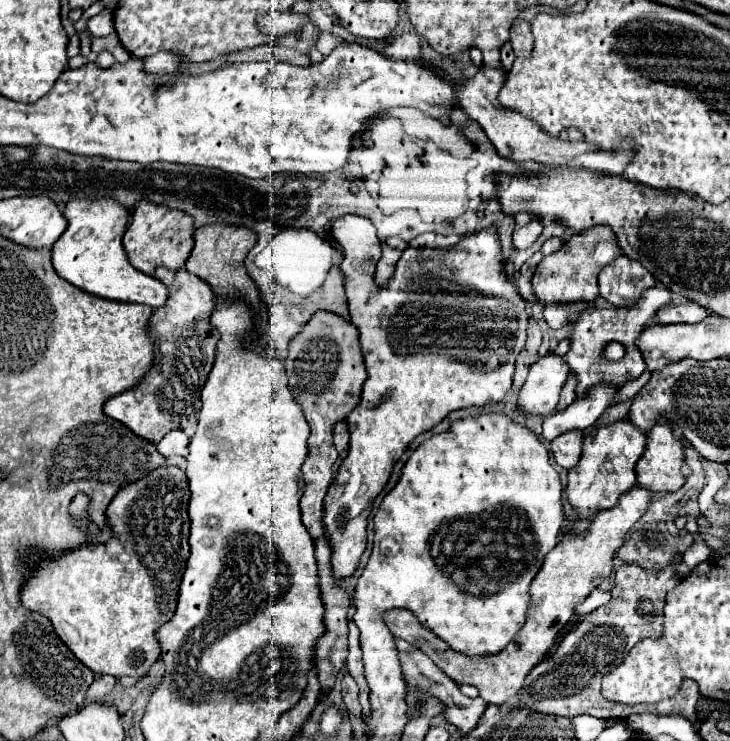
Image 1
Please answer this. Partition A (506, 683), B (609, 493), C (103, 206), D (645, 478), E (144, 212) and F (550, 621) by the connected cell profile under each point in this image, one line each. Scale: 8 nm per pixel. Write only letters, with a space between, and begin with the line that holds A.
A F
B
C
D
E

